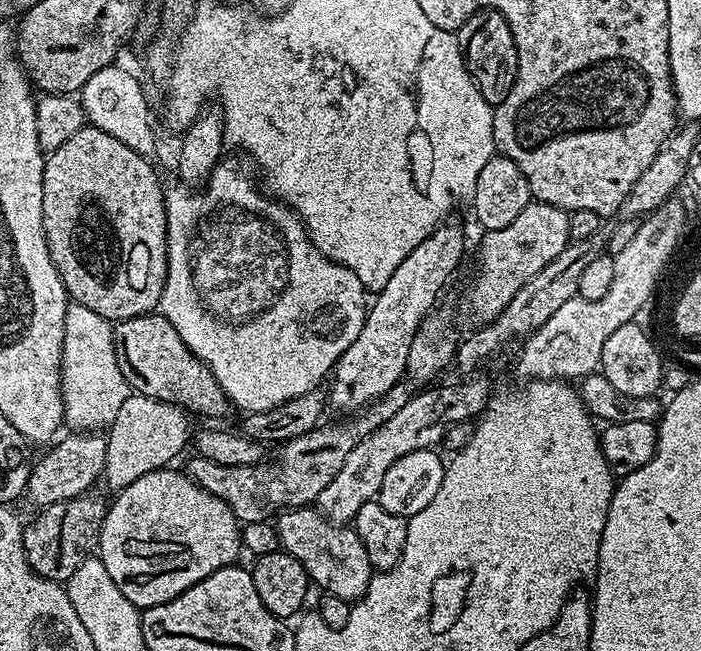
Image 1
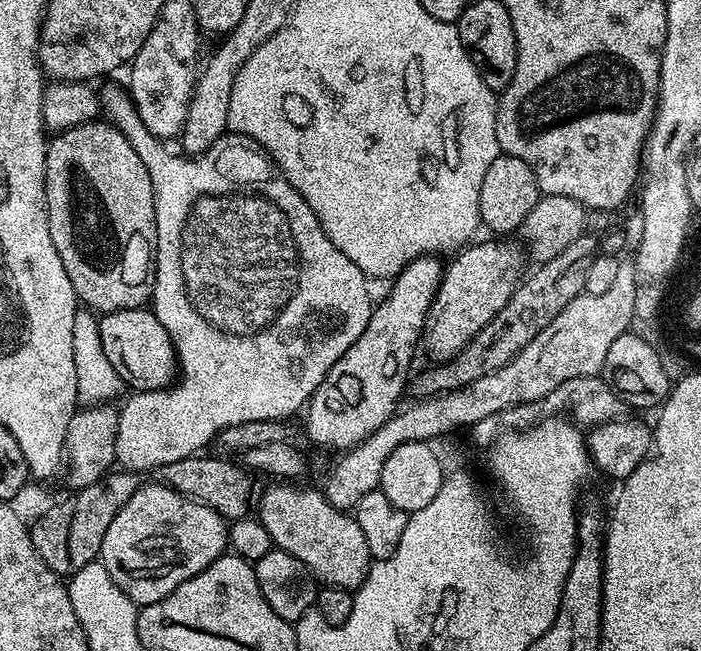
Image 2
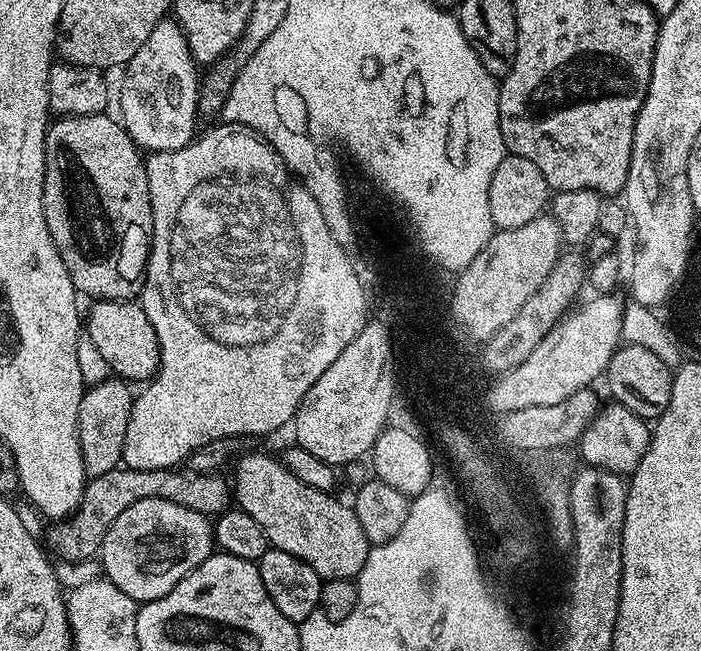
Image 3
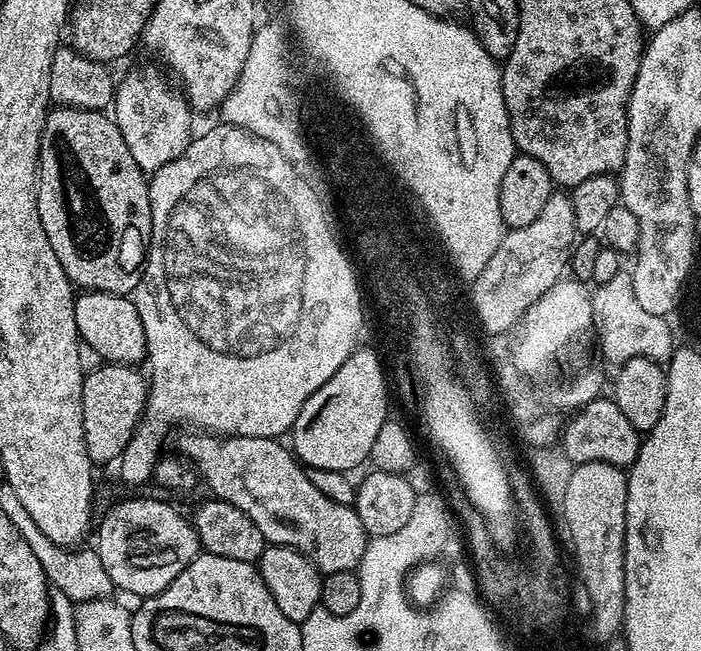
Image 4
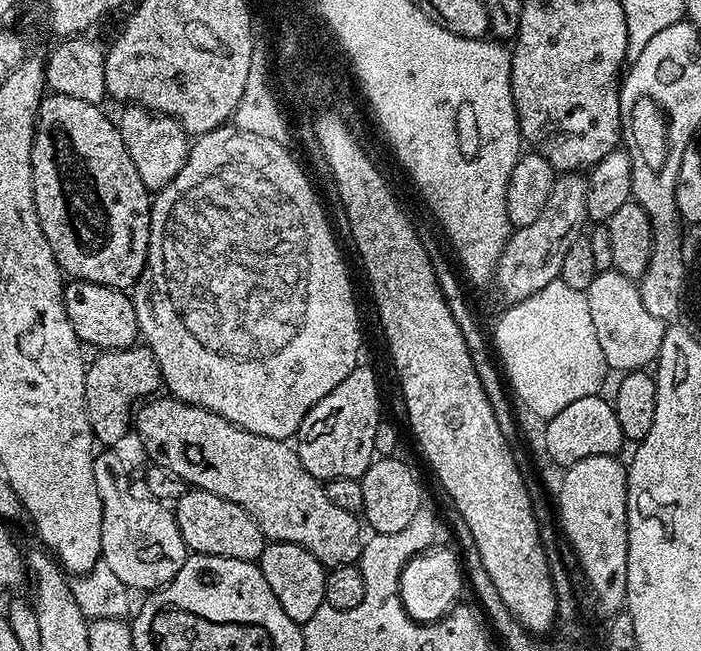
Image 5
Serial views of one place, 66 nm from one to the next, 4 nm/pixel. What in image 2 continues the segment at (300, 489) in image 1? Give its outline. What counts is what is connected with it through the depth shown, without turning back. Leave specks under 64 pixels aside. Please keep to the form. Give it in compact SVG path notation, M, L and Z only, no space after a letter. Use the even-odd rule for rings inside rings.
M213 454L187 456L178 462L158 466L154 469L154 480L155 483L164 484L200 504L210 506L210 510L224 517L225 521L243 520L249 515L248 503L251 500L253 503L254 500L254 492L252 496L253 477L239 463L236 463L237 465L231 463L234 463L231 459Z

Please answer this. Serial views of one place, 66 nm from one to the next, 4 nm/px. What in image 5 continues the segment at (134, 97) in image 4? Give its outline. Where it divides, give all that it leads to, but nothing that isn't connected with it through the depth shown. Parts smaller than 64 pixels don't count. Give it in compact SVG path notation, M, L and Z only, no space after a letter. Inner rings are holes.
M128 106L125 109L125 112L118 116L118 127L122 134L122 142L126 142L130 162L134 162L138 175L147 188L162 189L176 177L178 170L182 170L182 166L188 160L189 133L185 132L174 118L162 116L149 108Z

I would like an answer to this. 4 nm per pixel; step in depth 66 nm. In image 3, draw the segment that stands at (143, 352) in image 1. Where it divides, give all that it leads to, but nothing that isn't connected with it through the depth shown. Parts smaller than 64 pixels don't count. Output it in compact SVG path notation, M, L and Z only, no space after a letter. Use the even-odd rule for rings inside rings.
M135 299L97 300L91 306L93 308L86 312L86 340L102 354L102 362L106 362L109 373L125 382L151 380L160 366L160 347L150 318L146 318L146 310L142 310Z

